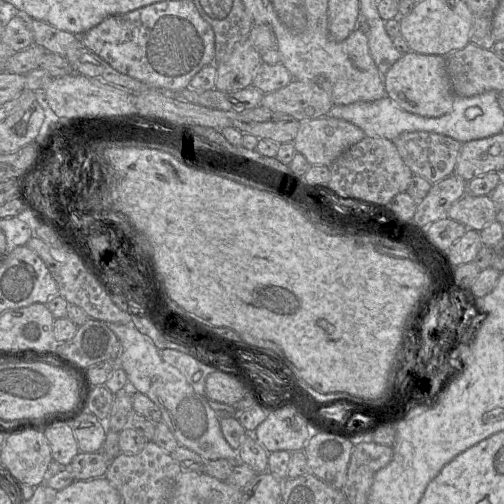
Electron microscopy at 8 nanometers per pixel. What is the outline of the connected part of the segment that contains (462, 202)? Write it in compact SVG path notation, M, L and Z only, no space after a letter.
M465 194L447 211L448 218L476 231L482 231L488 224L500 219L502 214L489 195Z

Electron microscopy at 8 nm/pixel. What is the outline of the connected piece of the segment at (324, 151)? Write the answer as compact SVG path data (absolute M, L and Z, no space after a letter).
M324 116L317 119L300 120L300 127L295 139L288 143L293 143L296 152L302 154L310 165L330 166L343 152L365 137L365 133L356 125L342 119Z

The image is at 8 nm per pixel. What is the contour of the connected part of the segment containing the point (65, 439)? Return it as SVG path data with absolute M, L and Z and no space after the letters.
M56 423L45 430L44 435L50 445L52 459L63 467L80 452L70 424Z

